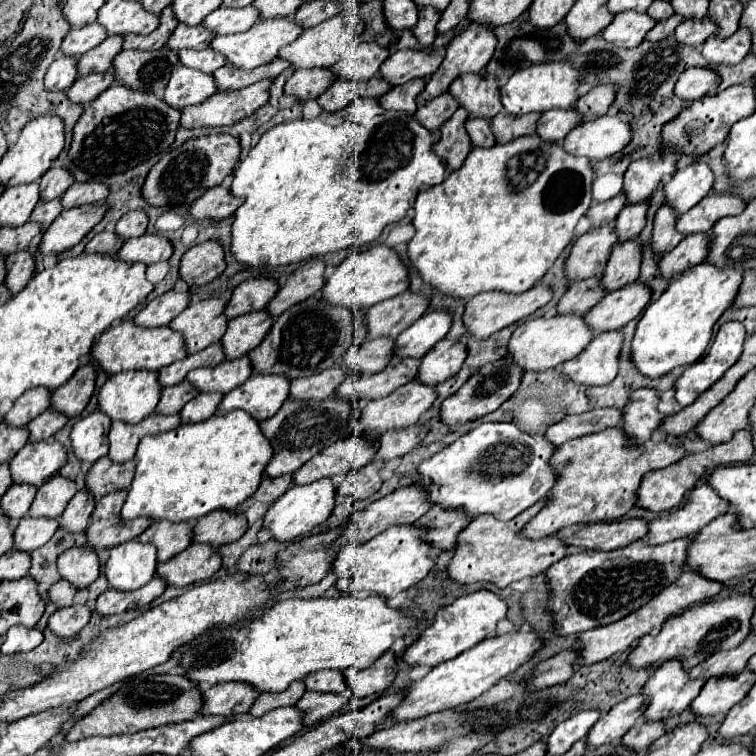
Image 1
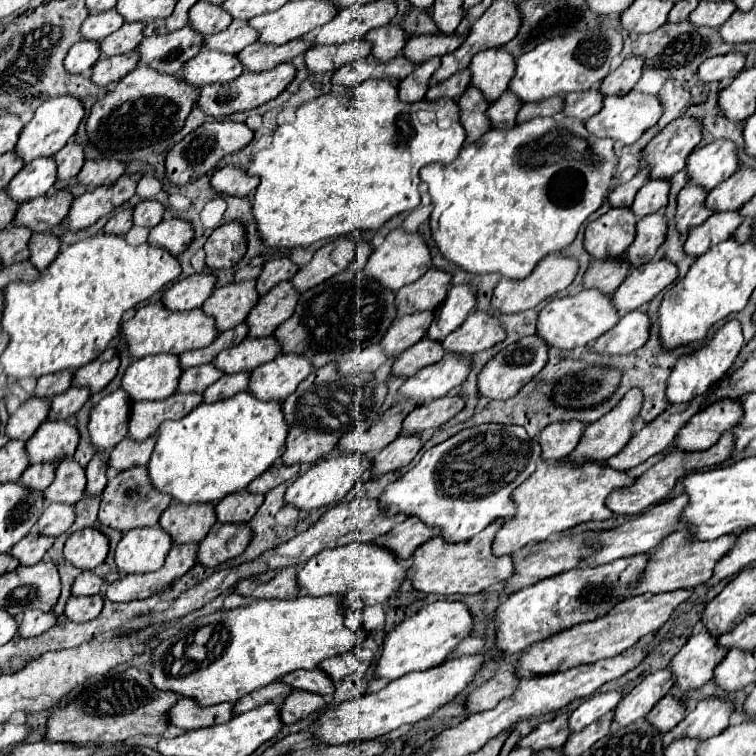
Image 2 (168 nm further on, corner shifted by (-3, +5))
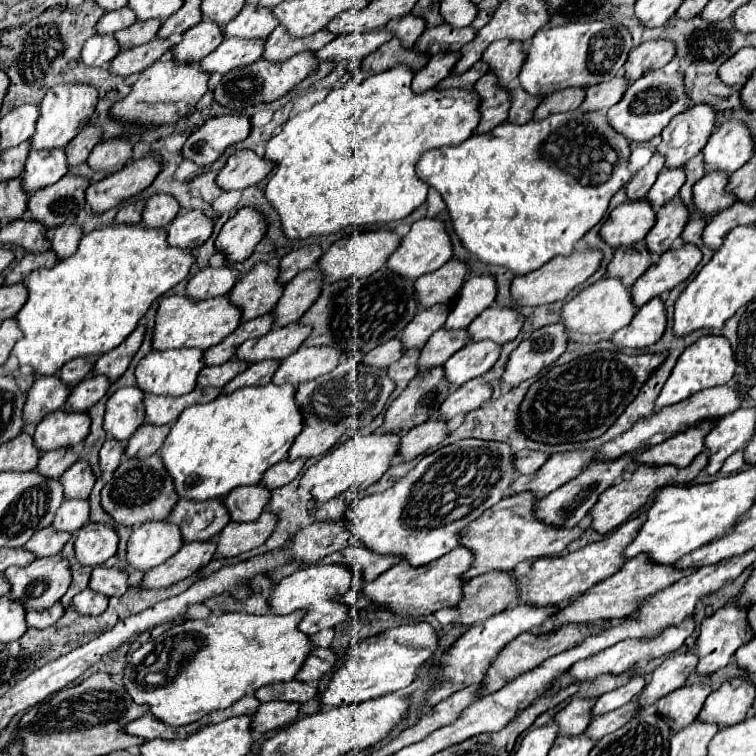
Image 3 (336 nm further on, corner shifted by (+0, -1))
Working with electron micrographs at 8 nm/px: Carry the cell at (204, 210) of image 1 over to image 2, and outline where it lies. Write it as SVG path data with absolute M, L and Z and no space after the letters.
M226 165L212 175L212 187L224 195L250 195L258 187L260 179L256 175L248 175L242 167Z

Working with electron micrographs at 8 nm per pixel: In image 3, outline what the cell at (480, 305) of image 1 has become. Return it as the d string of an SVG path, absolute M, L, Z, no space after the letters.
M591 249L583 253L571 253L569 257L555 257L553 261L547 261L541 269L527 273L525 277L515 277L511 283L511 299L519 307L539 307L539 305L563 301L577 285L581 285L585 279L589 279L597 271L601 259L603 255Z

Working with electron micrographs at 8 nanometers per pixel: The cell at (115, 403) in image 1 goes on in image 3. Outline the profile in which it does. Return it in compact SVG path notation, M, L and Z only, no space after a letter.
M173 349L173 351L151 351L145 355L137 369L135 369L135 379L137 387L143 389L143 393L151 395L169 395L169 397L179 397L195 389L195 379L197 373L203 367L203 351L201 349Z

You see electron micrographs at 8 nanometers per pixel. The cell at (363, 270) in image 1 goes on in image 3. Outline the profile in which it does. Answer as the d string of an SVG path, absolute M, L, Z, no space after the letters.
M419 219L411 225L411 231L401 239L399 247L387 259L385 267L393 269L393 273L401 273L401 277L405 277L407 281L415 281L421 275L437 271L449 259L451 259L451 241L449 235L445 233L443 223L437 219Z

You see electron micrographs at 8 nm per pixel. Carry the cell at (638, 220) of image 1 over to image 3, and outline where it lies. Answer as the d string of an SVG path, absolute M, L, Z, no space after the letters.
M663 169L657 177L657 181L653 183L653 189L649 189L647 193L647 201L653 205L653 209L657 211L661 205L669 203L681 189L681 185L685 183L685 173L683 169Z

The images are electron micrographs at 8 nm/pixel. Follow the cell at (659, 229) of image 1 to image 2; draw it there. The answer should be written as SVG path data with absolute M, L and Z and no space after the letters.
M688 183L680 193L678 193L678 209L676 209L676 227L678 231L686 231L692 227L698 227L704 223L714 211L706 207L706 195L708 191L704 187Z

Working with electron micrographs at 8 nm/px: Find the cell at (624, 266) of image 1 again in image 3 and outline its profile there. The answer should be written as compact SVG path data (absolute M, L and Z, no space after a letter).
M675 197L667 205L663 205L657 211L655 225L651 227L651 231L645 237L645 245L647 245L649 253L661 255L661 253L669 251L673 241L681 235L685 223L687 223L687 209L679 201L679 197Z

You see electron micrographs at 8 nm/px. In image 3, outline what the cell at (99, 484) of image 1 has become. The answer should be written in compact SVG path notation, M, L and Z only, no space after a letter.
M141 425L137 429L137 433L133 433L133 437L127 441L125 447L125 455L127 457L149 457L153 453L157 453L169 433L169 425L157 427L157 425Z

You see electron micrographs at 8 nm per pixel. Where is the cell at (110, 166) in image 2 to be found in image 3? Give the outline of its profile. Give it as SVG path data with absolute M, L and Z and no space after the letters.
M111 139L97 143L87 159L93 171L105 175L121 171L129 161L131 161L131 143L127 143L125 139Z

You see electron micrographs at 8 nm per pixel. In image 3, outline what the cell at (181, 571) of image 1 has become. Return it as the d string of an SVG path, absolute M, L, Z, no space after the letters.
M263 511L259 519L249 523L227 523L225 529L219 533L217 553L225 559L237 557L259 547L275 529L275 515Z

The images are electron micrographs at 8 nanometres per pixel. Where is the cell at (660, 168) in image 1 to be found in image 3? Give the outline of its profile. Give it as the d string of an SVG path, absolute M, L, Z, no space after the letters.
M693 105L677 115L663 129L663 141L657 145L657 151L665 157L665 167L677 169L695 157L713 133L713 123L715 111L711 105Z

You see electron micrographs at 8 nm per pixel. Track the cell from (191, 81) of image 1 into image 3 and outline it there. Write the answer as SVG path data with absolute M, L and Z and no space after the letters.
M223 39L223 43L211 51L207 57L199 61L199 67L209 75L225 75L233 69L241 69L243 65L251 65L261 59L263 39L261 41L245 41L245 39Z

